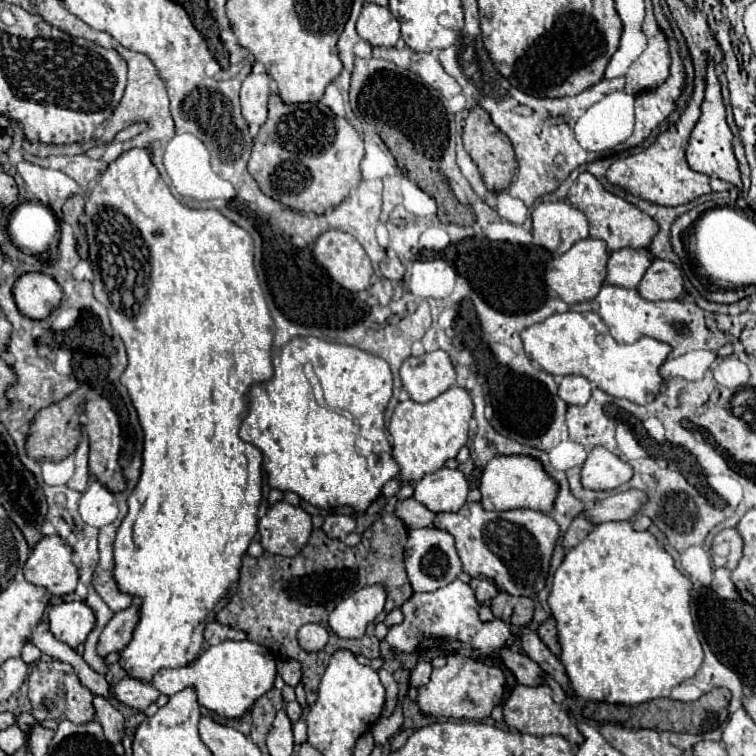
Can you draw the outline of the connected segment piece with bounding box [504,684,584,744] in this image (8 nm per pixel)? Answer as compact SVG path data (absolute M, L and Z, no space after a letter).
M516 684L512 694L508 696L508 700L504 702L504 722L510 728L518 730L518 732L526 732L526 734L534 734L534 736L558 734L558 736L566 738L568 742L574 742L574 744L582 744L584 742L584 736L570 722L568 712L562 710L562 706L552 700L552 690L546 684L538 684L538 686Z

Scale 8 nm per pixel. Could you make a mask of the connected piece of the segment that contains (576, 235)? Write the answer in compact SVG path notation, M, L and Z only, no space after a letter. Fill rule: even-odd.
M556 200L556 202L540 202L534 212L532 212L532 236L534 236L534 244L546 248L552 256L564 254L566 250L570 250L570 246L582 238L588 236L588 220L586 216L576 210L572 204L568 204L566 200Z

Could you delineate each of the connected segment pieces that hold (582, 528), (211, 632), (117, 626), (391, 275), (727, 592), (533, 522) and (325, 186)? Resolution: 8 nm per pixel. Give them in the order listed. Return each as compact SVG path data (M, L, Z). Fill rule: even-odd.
M576 516L574 522L570 524L568 532L566 532L564 538L562 538L562 546L564 546L564 548L574 548L574 546L578 546L578 544L590 534L592 528L594 528L594 524L590 524L590 522L588 522L586 518L582 518L582 516Z
M214 620L206 626L206 632L204 632L204 638L206 642L212 646L212 644L218 644L220 642L220 624Z
M130 606L122 612L116 612L100 634L96 646L98 656L104 658L110 652L120 652L130 642L136 624L138 624L138 606Z
M388 254L382 262L380 262L380 272L382 272L382 276L384 278L388 278L388 280L402 280L402 276L404 276L404 266L400 264L400 260L398 260L398 256L396 254Z
M714 568L714 578L712 578L710 588L724 600L736 600L738 598L738 590L730 580L728 568Z
M466 502L456 514L436 514L432 526L454 536L462 570L470 578L490 578L500 592L512 596L532 596L544 588L550 556L560 534L558 524L538 510L486 512L478 502Z
M274 94L268 102L268 120L254 140L252 156L248 160L248 172L266 196L288 206L290 210L298 210L302 214L324 214L326 210L338 206L350 194L350 190L360 184L362 158L364 140L346 118L334 116L328 108L320 104L284 104L278 94Z

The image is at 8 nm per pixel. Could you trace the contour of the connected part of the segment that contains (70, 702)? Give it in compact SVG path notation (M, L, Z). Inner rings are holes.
M52 660L48 664L36 663L28 676L28 699L32 702L32 716L38 722L56 718L56 720L70 720L74 724L86 724L94 720L94 706L92 706L92 692L84 688L74 674L72 666L60 660Z

